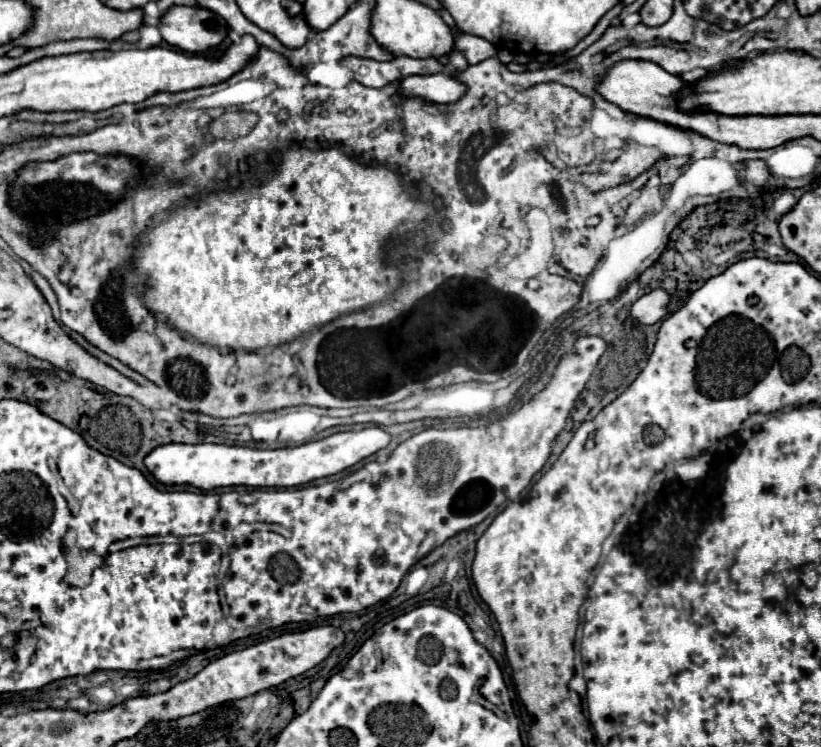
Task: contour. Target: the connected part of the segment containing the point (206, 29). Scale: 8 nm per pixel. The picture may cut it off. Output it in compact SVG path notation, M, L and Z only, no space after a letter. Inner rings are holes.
M170 6L160 16L158 30L170 46L196 54L218 46L228 32L228 24L218 14L200 6Z

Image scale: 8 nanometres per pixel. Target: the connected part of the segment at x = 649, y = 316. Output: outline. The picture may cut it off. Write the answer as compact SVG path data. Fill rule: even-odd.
M658 288L658 290L652 290L648 294L644 294L640 300L634 302L632 306L632 316L634 320L640 320L642 324L654 324L654 322L660 322L666 318L668 310L666 310L666 304L668 304L670 296L666 290Z

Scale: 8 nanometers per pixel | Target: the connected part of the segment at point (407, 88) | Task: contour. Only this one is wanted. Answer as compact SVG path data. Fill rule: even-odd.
M440 72L430 76L408 76L400 82L400 92L406 96L418 96L436 104L456 102L464 94L466 86L456 78Z

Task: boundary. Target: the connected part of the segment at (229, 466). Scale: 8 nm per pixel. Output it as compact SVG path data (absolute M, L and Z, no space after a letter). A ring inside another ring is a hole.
M370 426L362 430L336 432L316 442L308 442L294 448L278 448L278 450L258 450L248 446L224 446L224 444L164 444L162 448L154 448L150 456L146 456L146 468L160 480L162 484L192 484L200 490L212 490L220 486L252 486L252 488L292 488L302 486L318 478L326 478L338 474L356 462L376 454L378 450L390 444L390 434L380 426Z

